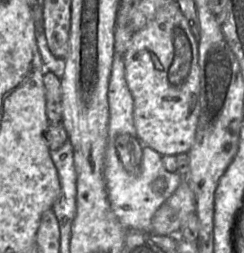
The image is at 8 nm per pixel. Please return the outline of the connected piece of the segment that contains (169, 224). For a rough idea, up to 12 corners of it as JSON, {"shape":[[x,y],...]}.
{"shape":[[183,179],[155,212],[149,233],[169,236],[195,212]]}

